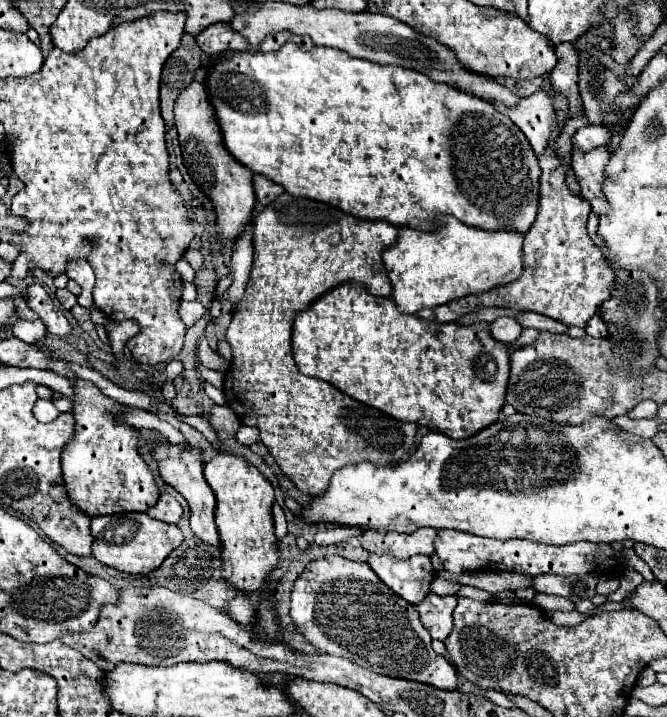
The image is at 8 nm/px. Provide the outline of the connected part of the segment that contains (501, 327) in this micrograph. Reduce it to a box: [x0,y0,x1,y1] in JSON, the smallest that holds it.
[488,317,522,345]

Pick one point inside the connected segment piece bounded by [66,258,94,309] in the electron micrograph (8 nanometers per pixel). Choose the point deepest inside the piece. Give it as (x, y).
(78, 269)

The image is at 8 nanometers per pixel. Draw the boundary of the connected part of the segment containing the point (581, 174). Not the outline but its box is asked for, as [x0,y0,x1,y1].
[572,147,610,215]

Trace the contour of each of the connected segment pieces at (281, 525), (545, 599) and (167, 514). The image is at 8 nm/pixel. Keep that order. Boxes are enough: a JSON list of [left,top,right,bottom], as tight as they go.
[[274,503,286,539],[532,593,574,611],[146,495,182,523]]

